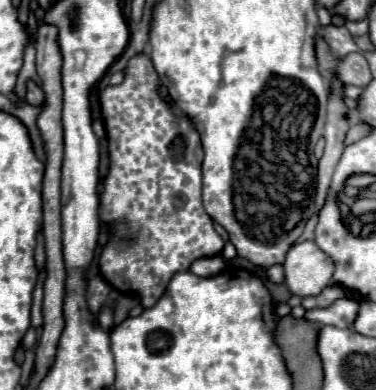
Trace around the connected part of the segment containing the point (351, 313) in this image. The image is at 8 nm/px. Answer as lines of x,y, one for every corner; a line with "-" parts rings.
337,299
335,303
331,303
329,307
313,307
305,311
305,319
317,325
333,325
333,327
351,327
351,323
355,321
359,303
355,299

